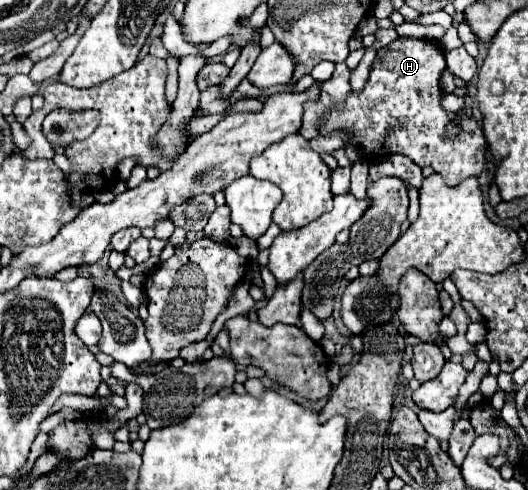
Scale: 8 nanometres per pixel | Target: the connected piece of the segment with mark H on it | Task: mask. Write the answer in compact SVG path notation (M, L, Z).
M396 38L376 52L364 90L358 94L350 92L346 102L330 112L320 134L342 128L350 134L354 146L362 146L366 158L404 154L422 168L432 166L450 186L460 184L468 176L480 176L484 168L486 140L476 120L464 118L456 140L444 136L444 126L454 118L454 114L444 112L440 106L442 90L438 82L444 70L446 62L440 44L416 38Z

